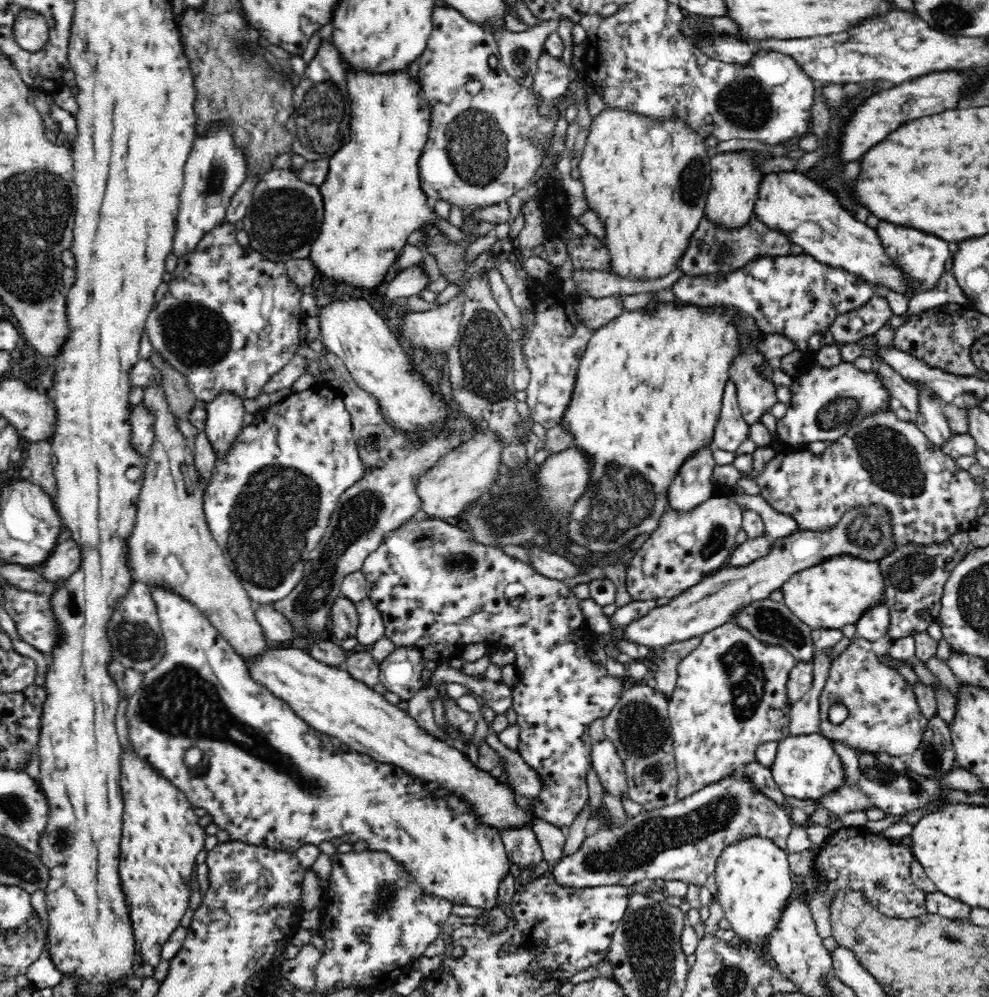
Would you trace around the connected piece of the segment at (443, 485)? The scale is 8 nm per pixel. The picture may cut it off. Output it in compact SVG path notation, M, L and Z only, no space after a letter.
M479 433L475 437L441 457L437 464L420 478L420 483L416 486L421 497L421 513L418 517L443 520L448 517L457 518L484 492L493 490L498 480L501 444L490 433Z

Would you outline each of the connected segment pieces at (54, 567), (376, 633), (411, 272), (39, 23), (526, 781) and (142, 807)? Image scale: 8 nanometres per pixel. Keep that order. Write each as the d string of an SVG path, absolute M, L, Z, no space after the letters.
M61 539L50 552L48 560L44 562L44 567L34 569L34 571L46 583L56 582L58 579L66 579L74 570L78 570L80 558L82 558L82 549L76 545L76 542L72 539Z
M369 597L355 603L356 612L358 613L357 640L359 644L374 645L375 641L380 640L385 635L385 624L379 610L371 602Z
M420 261L396 274L386 288L385 298L393 303L395 298L417 296L420 290L426 289L428 283L429 276L423 261Z
M33 10L20 11L13 27L14 36L24 50L36 53L47 44L48 25L41 14Z
M488 735L485 741L505 758L508 772L508 784L512 791L522 798L528 800L536 799L542 794L542 777L521 757L521 754L515 750L508 749L496 735Z
M132 748L121 755L121 792L123 795L121 856L118 862L125 903L133 923L133 937L136 953L133 965L134 977L146 980L152 976L155 966L162 960L161 950L164 943L180 926L182 916L186 914L188 900L192 892L192 874L196 869L196 855L204 852L206 831L194 813L195 808L189 799L166 778L154 770L154 767L142 759Z

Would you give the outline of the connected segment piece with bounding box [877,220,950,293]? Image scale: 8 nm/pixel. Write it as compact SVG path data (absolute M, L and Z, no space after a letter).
M880 221L877 228L878 237L882 247L888 252L891 259L896 259L896 264L904 274L914 282L917 292L932 290L939 283L938 280L944 274L944 264L950 258L948 242L942 238L936 238L924 231L914 230L912 227L899 226L896 223Z

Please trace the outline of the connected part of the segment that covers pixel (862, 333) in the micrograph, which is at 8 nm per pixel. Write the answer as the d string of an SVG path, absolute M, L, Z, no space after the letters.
M874 296L867 310L857 309L838 315L830 325L829 333L836 345L854 343L878 332L892 314L886 298Z

